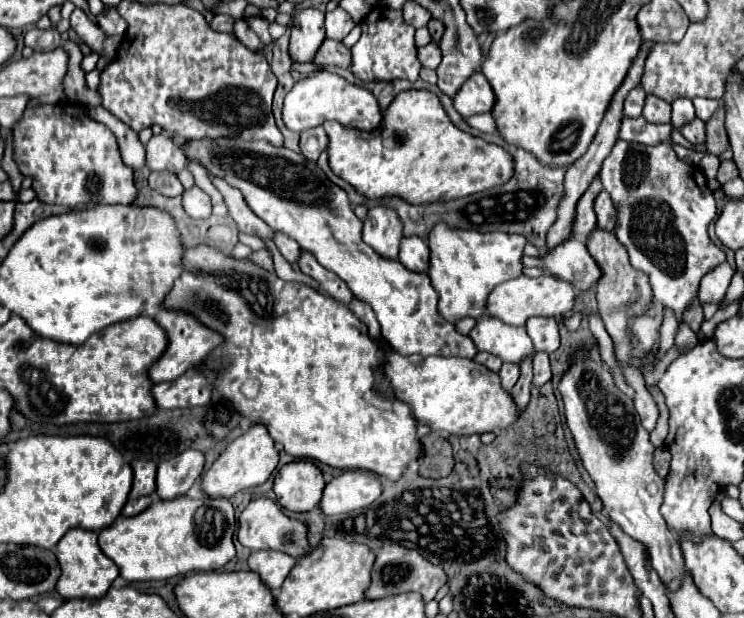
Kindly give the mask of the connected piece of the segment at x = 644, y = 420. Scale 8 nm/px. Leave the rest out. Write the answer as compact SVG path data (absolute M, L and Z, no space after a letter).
M621 367L627 383L635 389L635 409L641 417L641 425L647 429L647 431L653 431L655 425L657 425L657 419L659 419L659 409L657 409L657 403L653 399L653 395L649 393L649 389L645 387L645 381L641 379L641 373L633 373L631 367Z

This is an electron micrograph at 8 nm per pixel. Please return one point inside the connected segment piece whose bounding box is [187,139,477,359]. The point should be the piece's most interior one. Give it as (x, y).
(290, 193)

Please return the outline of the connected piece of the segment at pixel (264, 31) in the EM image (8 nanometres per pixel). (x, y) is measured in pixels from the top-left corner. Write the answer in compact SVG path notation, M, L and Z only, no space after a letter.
M249 17L249 19L245 19L245 21L247 21L249 29L255 31L265 45L271 45L271 43L273 43L273 39L271 39L271 35L269 35L269 21L267 21L265 17Z

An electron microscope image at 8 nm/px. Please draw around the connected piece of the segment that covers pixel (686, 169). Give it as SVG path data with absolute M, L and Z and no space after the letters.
M619 139L609 157L603 161L599 179L603 183L603 189L611 195L613 207L617 211L617 223L613 233L627 249L631 265L649 277L655 301L671 307L677 313L679 321L683 321L683 311L697 295L701 277L711 267L725 261L725 253L715 247L707 235L707 225L715 219L717 207L713 193L707 189L707 179L703 171L695 165L691 167L681 161L673 151L671 141L647 147Z

